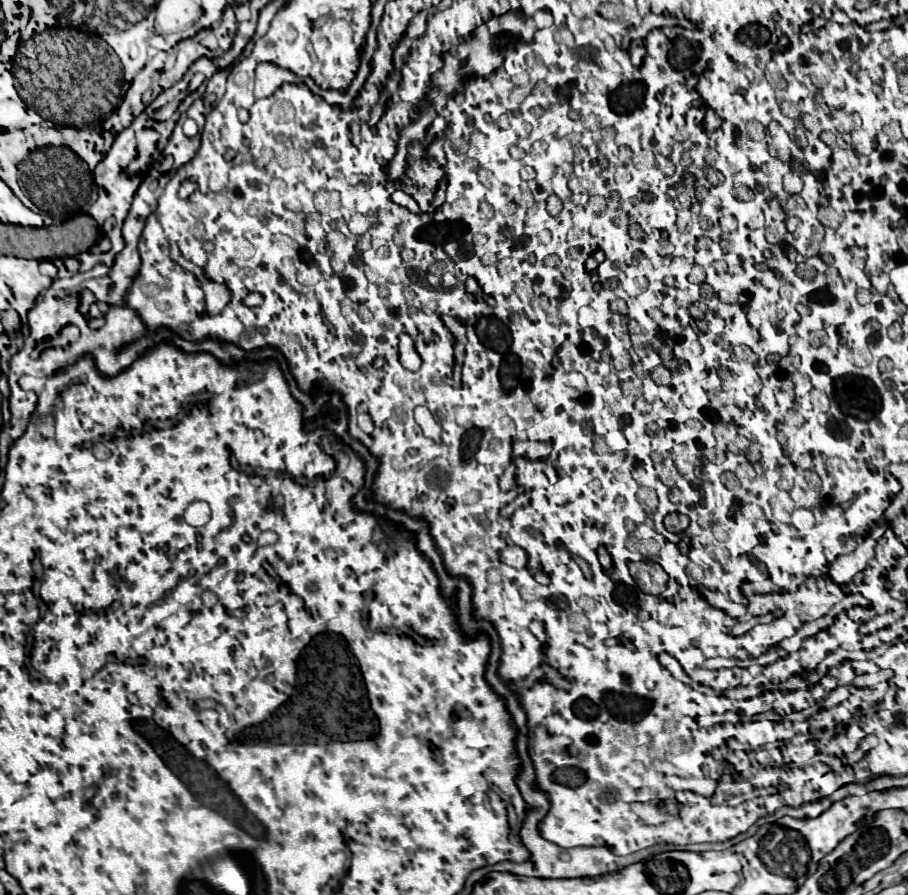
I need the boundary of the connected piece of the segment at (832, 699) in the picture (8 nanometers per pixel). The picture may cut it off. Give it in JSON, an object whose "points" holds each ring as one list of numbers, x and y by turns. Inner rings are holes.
{"points":[[840,686,839,688,836,688,835,690,831,691,825,699,821,702,821,705,823,705,826,708,833,707,835,705,838,705,842,701,844,701,849,696,849,691,847,687]]}

